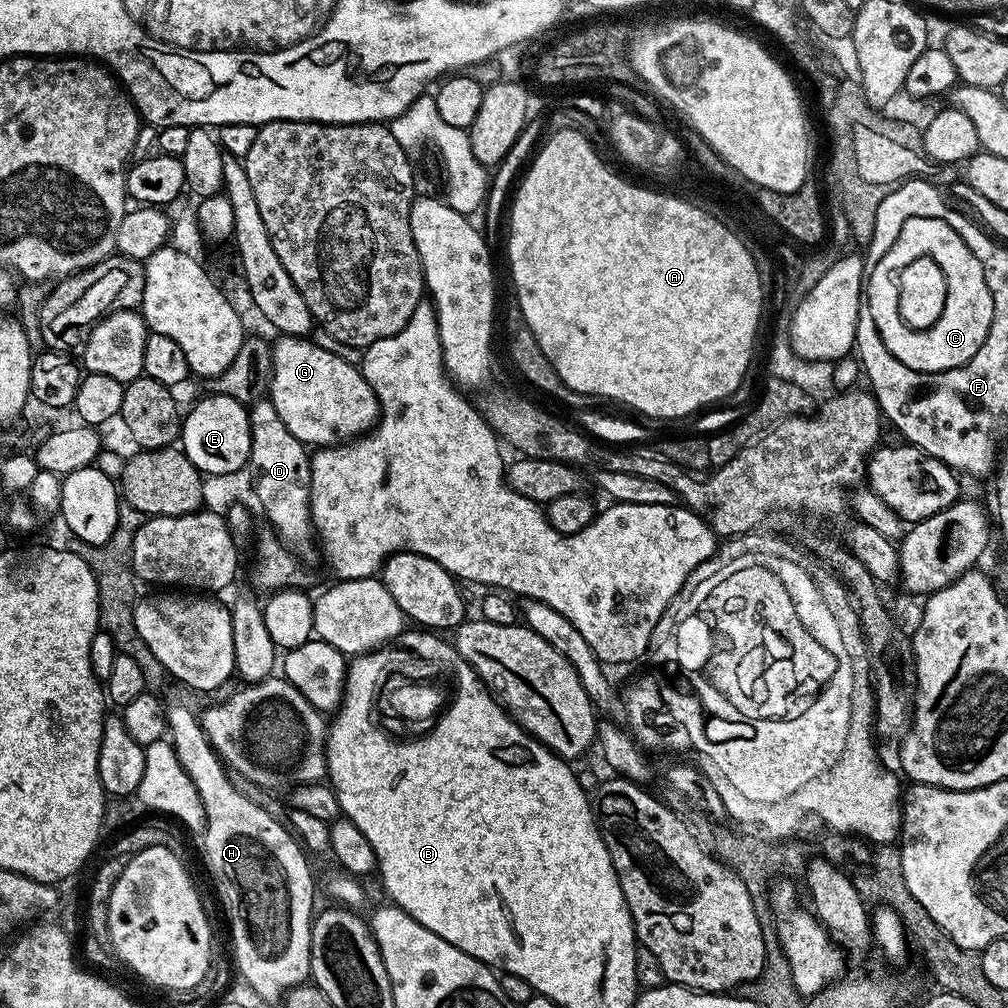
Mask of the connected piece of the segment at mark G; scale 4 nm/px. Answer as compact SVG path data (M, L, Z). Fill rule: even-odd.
M281 335L280 341L272 344L272 382L270 399L274 410L286 422L286 430L294 434L306 446L331 446L337 442L348 442L369 431L377 423L380 401L366 382L359 367L343 361L338 354L324 350L311 339Z

